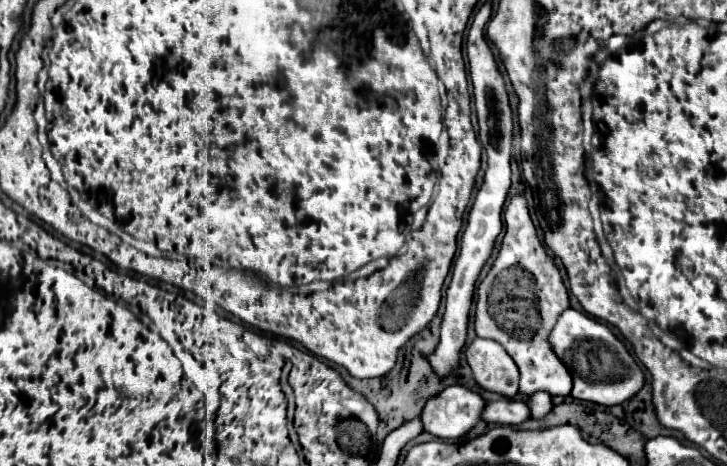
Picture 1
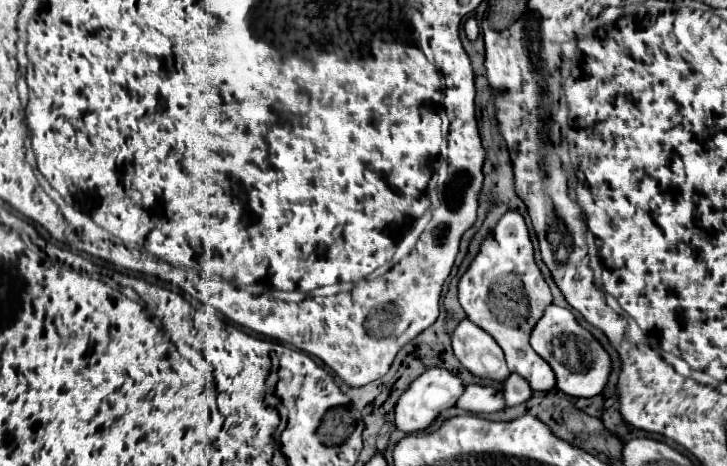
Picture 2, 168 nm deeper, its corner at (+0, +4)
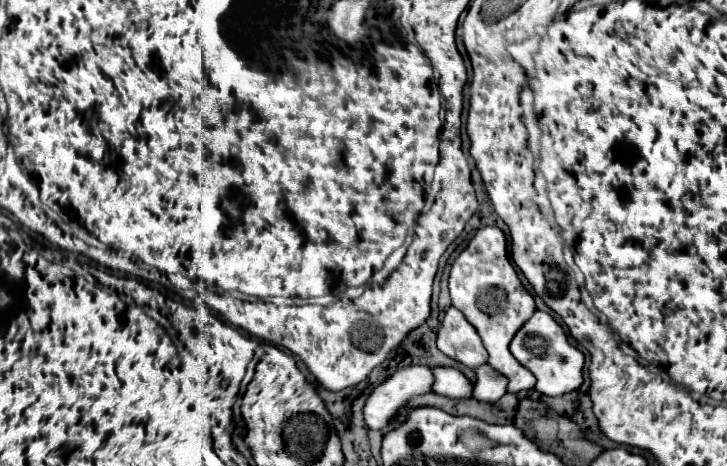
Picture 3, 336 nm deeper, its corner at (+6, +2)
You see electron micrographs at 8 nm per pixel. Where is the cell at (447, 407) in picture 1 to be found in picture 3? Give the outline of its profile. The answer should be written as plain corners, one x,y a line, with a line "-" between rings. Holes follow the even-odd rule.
406,366
396,370
384,384
380,384
364,406
364,420
372,430
382,430
390,424
398,410
412,398
432,392
432,370
428,366

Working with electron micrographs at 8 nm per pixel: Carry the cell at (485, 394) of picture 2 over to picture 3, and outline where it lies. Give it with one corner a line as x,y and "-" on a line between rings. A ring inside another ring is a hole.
432,368
434,372
434,392
454,400
468,400
472,398
472,384
470,380
458,372
456,368

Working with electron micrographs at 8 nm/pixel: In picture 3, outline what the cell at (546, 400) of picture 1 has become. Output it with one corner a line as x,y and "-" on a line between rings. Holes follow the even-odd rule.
488,364
476,368
476,384
474,384
474,398
480,402
498,402
508,390
508,378
500,376
500,372
492,370

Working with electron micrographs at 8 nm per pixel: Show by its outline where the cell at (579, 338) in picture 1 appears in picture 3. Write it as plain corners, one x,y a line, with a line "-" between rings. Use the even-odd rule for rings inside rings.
534,312
534,316
514,336
510,352
522,366
532,370
538,380
536,390
544,396
562,396
578,390
584,384
584,354
568,342
568,336
562,326
546,312

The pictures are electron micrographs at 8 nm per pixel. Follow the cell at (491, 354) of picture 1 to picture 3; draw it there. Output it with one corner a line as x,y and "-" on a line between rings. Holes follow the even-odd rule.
454,306
446,310
446,316
440,324
438,348
452,360
472,370
480,364
488,364
488,352
484,352
478,332

